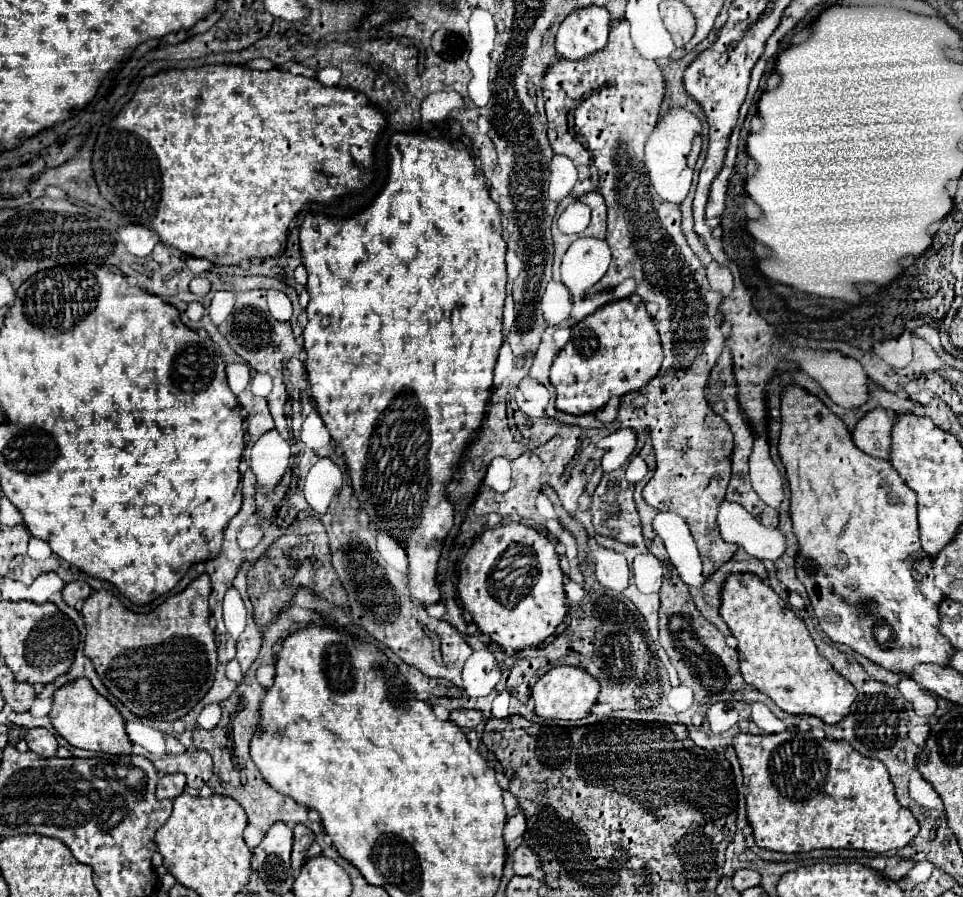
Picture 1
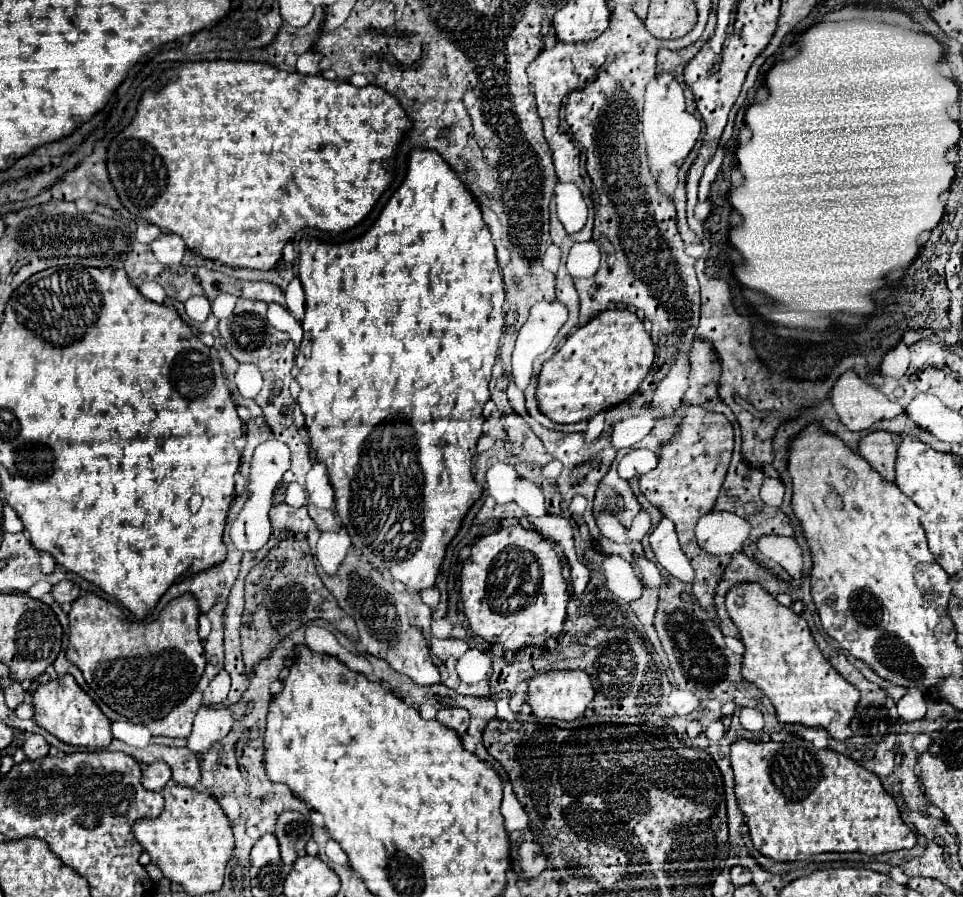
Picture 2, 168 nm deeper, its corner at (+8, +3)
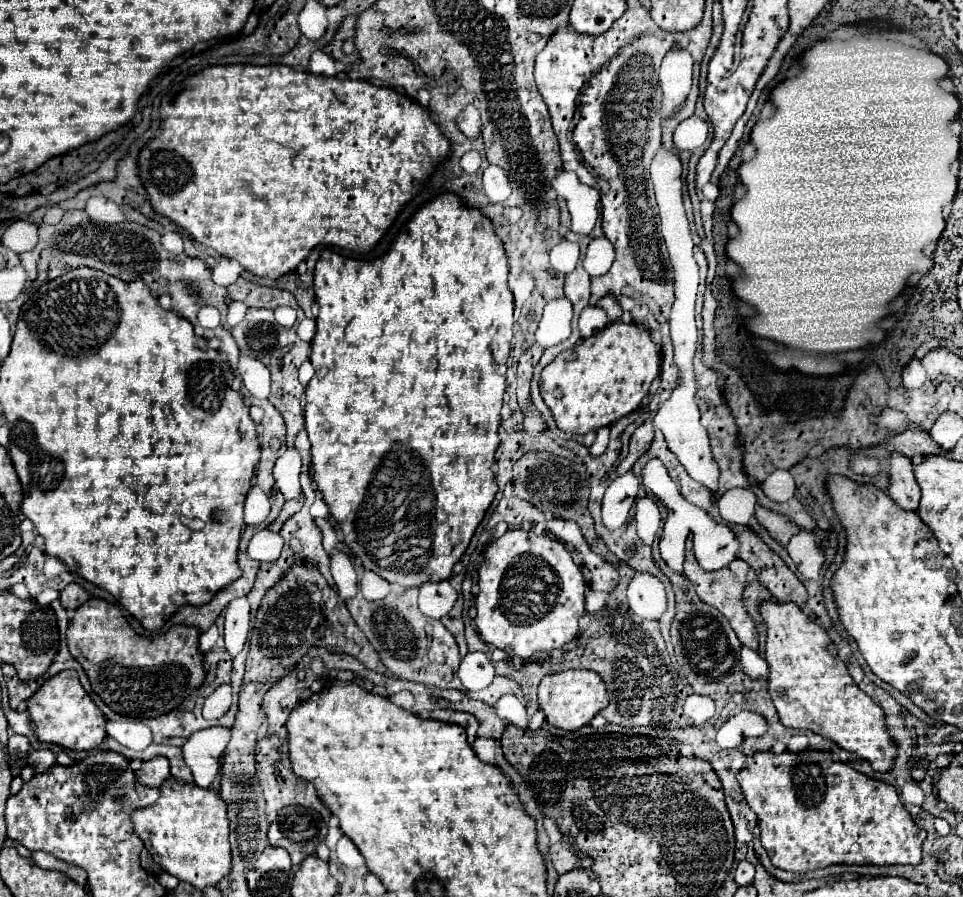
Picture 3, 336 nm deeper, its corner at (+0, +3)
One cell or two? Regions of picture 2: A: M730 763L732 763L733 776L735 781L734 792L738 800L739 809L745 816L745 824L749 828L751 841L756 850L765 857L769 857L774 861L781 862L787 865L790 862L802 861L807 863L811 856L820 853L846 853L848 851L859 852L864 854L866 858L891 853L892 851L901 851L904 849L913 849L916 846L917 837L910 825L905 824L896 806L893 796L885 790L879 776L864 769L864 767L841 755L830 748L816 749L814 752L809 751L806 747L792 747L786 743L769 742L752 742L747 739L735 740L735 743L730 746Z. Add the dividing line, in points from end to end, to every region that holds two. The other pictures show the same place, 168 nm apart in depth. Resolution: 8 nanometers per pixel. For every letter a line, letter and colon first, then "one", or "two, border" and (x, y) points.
A: one

